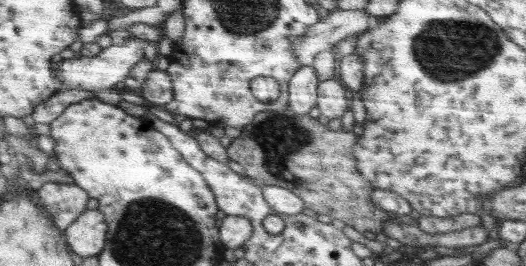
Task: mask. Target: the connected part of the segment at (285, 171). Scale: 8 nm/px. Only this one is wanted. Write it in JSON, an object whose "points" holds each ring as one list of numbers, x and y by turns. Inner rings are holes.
{"points":[[289,107,281,111,261,111,253,121,242,128,242,134,233,139,227,147,229,159,237,161,245,169,245,175,262,185,277,185,297,194,306,205,317,214,329,215,334,219,344,221,349,227,363,233,372,231,375,234,383,231,383,222,396,220,393,212,379,209,371,199,375,187,367,181,359,170,357,160,353,154,353,147,357,144,358,137,353,131,340,129,331,130,328,125,323,125,319,120,309,114,297,115]]}

